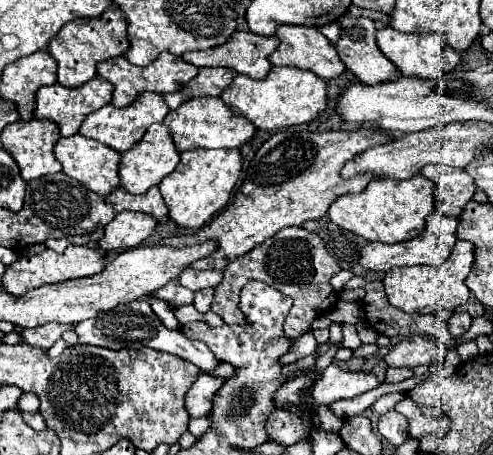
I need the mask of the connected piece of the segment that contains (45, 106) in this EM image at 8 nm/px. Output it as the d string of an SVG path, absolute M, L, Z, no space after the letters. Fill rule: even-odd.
M95 76L93 80L85 82L83 86L77 88L65 88L61 84L51 84L51 86L43 86L37 90L37 100L35 100L35 118L47 118L53 120L59 126L61 136L71 136L79 130L81 122L85 120L87 114L91 114L93 110L99 110L101 106L105 106L111 100L113 94L113 84L103 80L101 76Z

